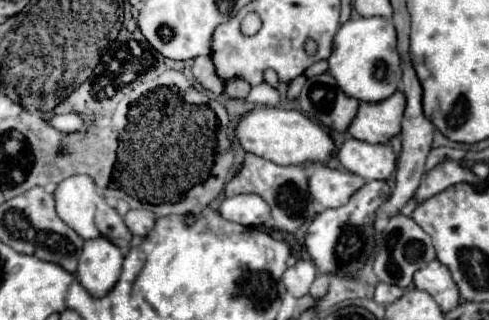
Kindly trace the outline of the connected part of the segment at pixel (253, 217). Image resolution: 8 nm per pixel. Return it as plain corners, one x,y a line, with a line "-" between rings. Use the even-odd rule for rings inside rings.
236,195
218,205
222,219
244,227
258,227
268,219
268,205
258,195

